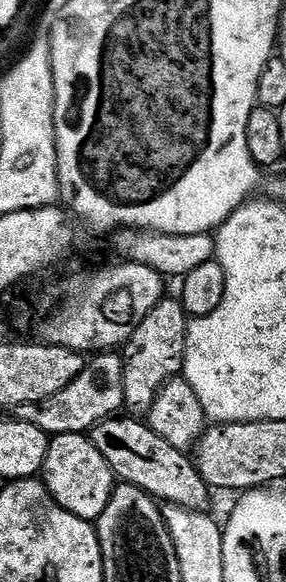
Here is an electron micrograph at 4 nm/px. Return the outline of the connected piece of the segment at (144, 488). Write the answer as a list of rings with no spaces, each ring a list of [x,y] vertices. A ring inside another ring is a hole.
[[[110,418],[92,429],[93,444],[103,454],[103,458],[113,469],[113,475],[118,481],[132,486],[161,502],[177,504],[180,508],[201,510],[209,500],[211,489],[205,479],[199,474],[196,463],[189,460],[184,451],[171,442],[155,434],[148,423],[137,420],[121,420]]]

